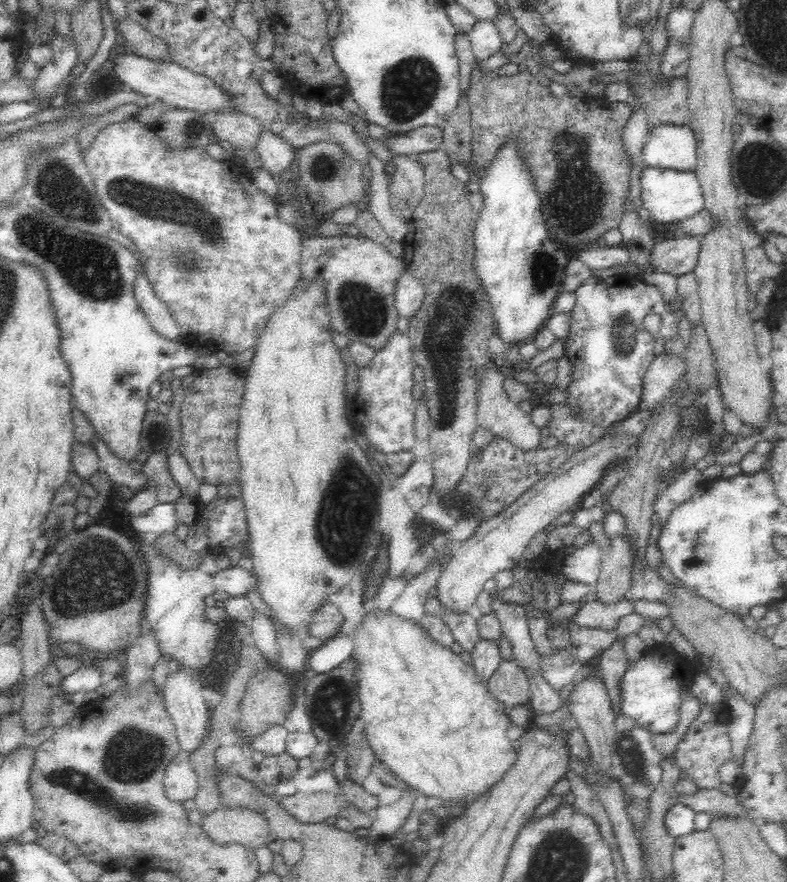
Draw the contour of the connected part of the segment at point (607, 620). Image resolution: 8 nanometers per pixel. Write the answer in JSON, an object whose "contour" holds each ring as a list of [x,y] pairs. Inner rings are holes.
{"contour":[[[622,599],[612,606],[592,601],[584,602],[570,620],[580,627],[614,629],[620,618],[632,613],[634,613],[634,602],[628,599]]]}

